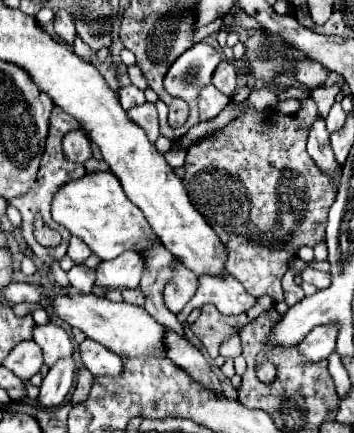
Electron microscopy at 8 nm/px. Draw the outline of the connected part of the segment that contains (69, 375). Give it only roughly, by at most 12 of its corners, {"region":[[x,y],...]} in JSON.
{"region":[[58,360],[42,382],[38,404],[54,408],[72,388],[76,364]]}

